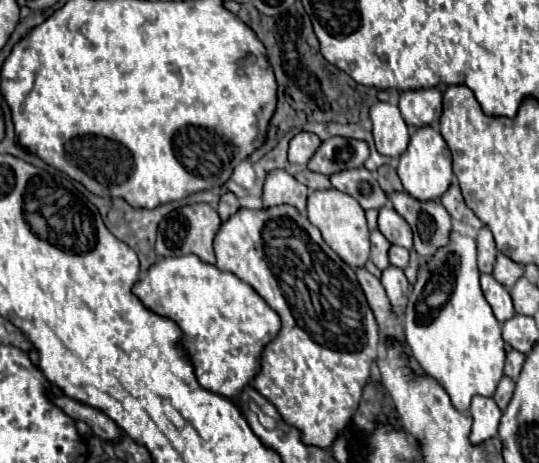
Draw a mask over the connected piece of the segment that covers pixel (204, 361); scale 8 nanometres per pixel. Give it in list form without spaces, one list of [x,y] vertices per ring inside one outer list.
[[[185,255],[185,257],[165,257],[159,259],[147,273],[145,279],[141,279],[133,287],[133,295],[139,297],[139,301],[153,313],[167,317],[175,321],[183,335],[185,335],[185,347],[191,355],[193,367],[197,381],[227,399],[237,399],[243,389],[251,383],[251,379],[259,373],[261,369],[261,349],[265,343],[273,341],[273,337],[281,329],[281,319],[279,315],[239,277],[233,273],[219,271],[215,265],[203,263],[195,255]]]

